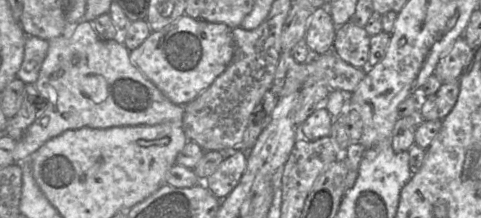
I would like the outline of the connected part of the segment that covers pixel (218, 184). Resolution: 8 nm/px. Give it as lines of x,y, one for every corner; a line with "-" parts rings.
236,151
225,158
217,170
201,182
218,199
224,199
239,183
247,167
247,158
242,151

